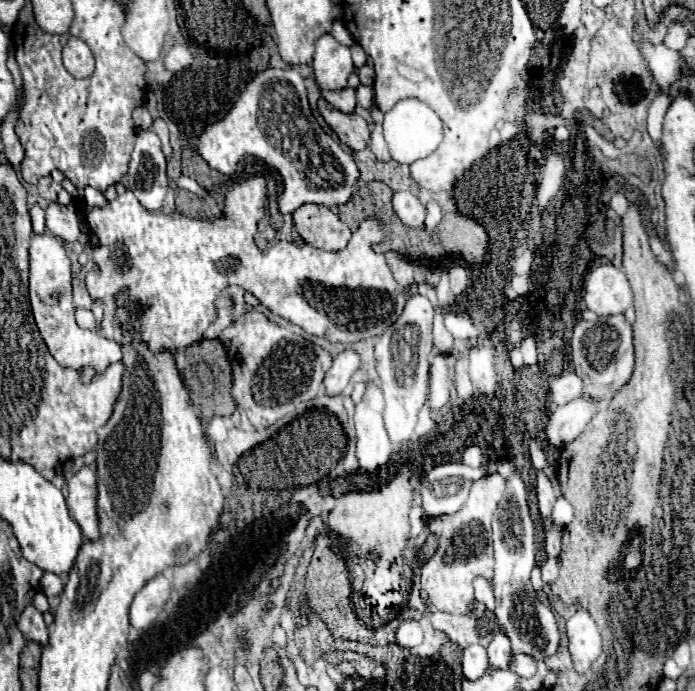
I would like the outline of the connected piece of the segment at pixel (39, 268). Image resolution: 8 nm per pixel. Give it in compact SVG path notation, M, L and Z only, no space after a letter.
M50 234L32 236L29 248L29 299L36 326L54 356L54 360L62 366L72 368L102 368L104 372L110 364L122 360L120 346L114 340L100 338L96 332L84 330L74 320L74 304L72 304L72 286L70 286L70 260L64 250L64 242Z

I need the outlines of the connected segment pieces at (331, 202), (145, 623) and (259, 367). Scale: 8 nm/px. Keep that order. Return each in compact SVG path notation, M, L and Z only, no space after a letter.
M266 68L258 72L224 118L206 124L198 132L180 132L182 148L198 152L210 168L232 176L244 156L254 156L278 170L284 182L280 212L292 214L304 204L326 208L352 200L360 170L350 152L330 138L308 106L304 78L296 68Z
M162 574L154 576L132 600L130 606L130 624L136 630L146 630L156 616L162 612L162 606L172 594L172 584Z
M254 310L242 314L218 340L224 344L232 366L232 398L248 414L248 420L258 426L256 430L266 430L292 414L298 404L316 398L322 390L322 378L332 366L332 358L324 348L270 322L262 312Z

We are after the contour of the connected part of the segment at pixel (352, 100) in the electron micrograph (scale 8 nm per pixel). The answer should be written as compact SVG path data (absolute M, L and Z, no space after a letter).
M346 88L346 90L322 90L322 96L342 112L354 112L356 106L356 90Z

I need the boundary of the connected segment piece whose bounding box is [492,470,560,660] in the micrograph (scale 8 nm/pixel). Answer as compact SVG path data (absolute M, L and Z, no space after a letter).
M516 470L506 480L506 492L494 512L492 532L494 532L494 596L496 596L496 622L510 636L512 652L524 652L534 656L536 660L548 658L558 652L560 632L556 626L556 618L550 606L544 606L538 600L538 594L532 590L530 572L534 568L534 522L528 510L528 484L522 474Z

